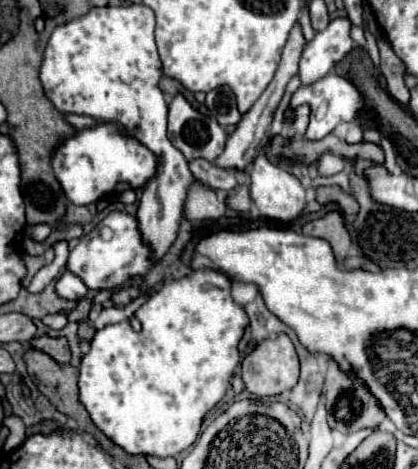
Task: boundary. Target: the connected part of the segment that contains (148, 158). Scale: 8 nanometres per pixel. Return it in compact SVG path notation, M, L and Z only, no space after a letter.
M103 122L93 130L81 130L67 138L53 156L53 170L71 202L91 204L101 194L141 188L155 174L155 156L137 140L125 136L119 124Z

